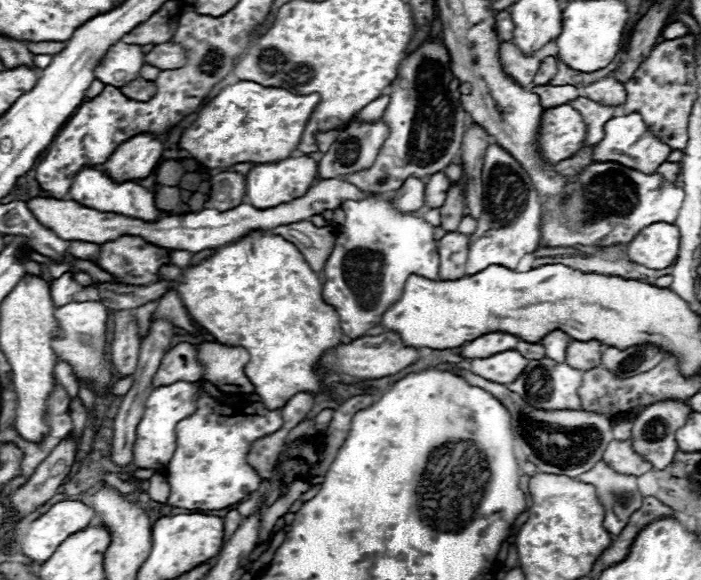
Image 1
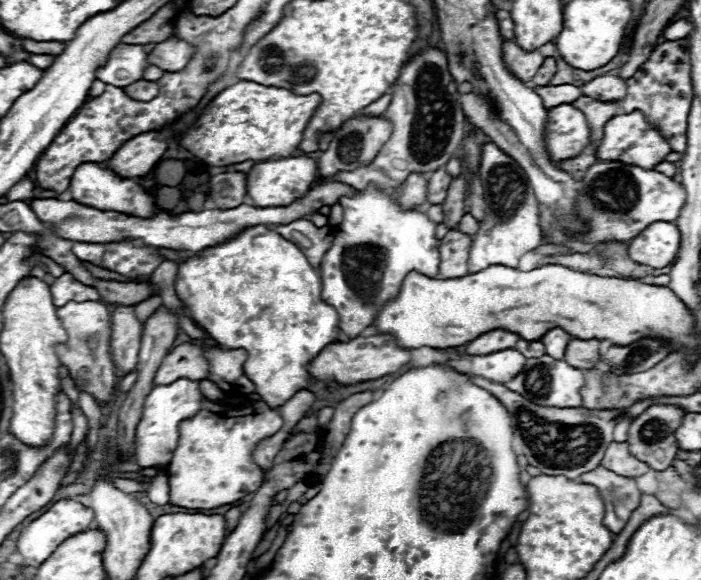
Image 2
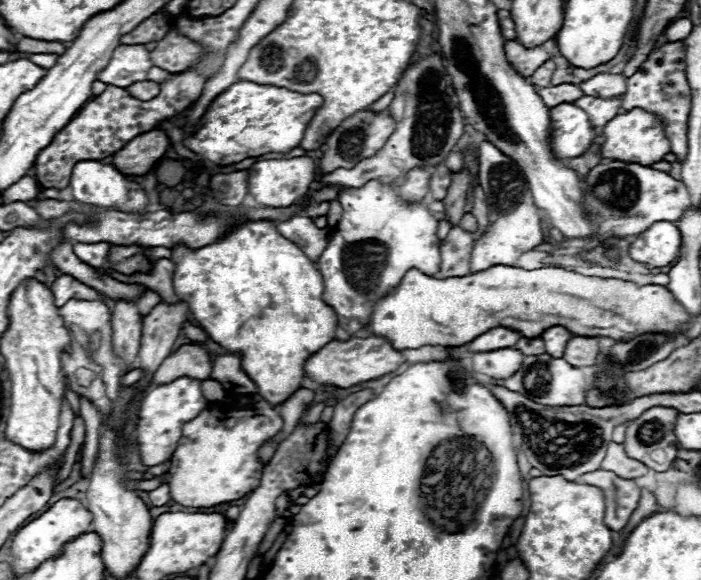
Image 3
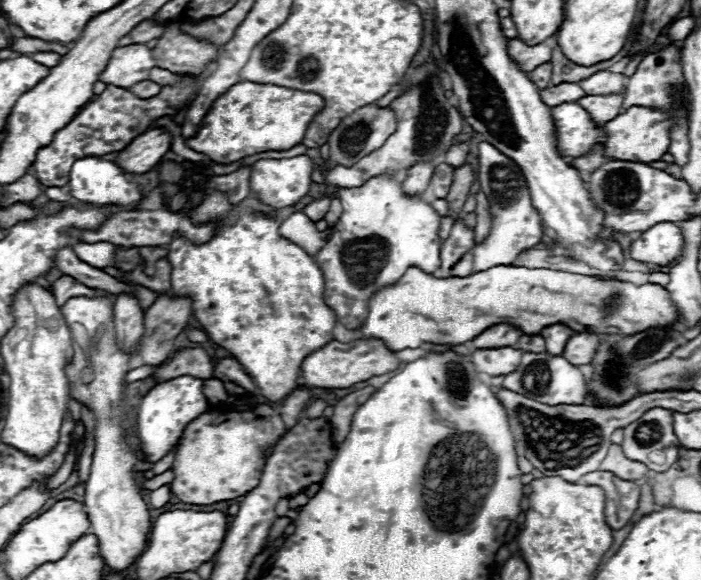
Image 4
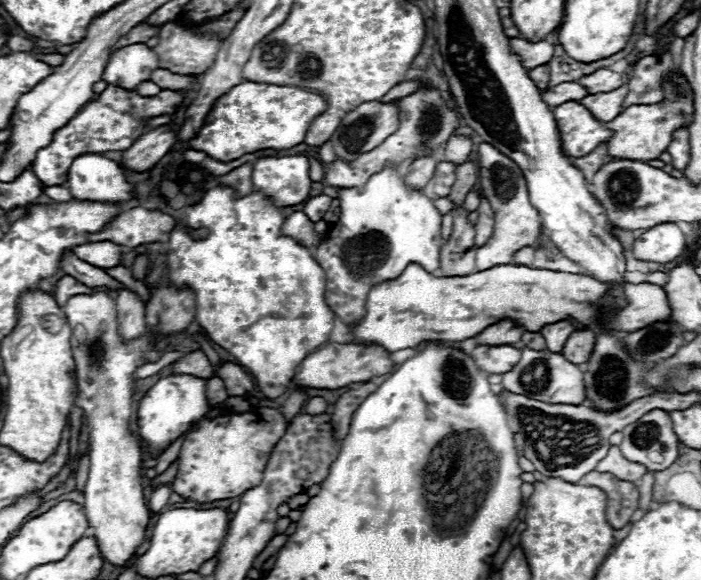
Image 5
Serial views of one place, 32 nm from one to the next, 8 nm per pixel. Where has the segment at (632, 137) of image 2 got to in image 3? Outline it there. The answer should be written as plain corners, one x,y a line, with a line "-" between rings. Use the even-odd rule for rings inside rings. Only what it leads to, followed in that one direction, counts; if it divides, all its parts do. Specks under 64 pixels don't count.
634,108
626,114
618,114
604,126
604,142
600,146
602,158
652,166
654,162
660,162
668,152
670,152
670,142
662,132
662,124
652,114
640,108

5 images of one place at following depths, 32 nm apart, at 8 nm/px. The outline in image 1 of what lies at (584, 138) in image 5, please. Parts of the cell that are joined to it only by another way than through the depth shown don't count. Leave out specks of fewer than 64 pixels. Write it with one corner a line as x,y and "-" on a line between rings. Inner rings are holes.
570,104
548,108
538,130
538,150
548,164
558,164
578,152
586,138
586,126
580,112

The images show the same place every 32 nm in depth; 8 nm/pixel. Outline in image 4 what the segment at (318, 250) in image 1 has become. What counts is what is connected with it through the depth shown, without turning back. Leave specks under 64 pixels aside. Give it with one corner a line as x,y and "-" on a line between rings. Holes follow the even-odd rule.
296,212
290,218
286,218
280,224
280,234
288,240
292,240
294,244
298,244
300,248
304,248
312,258
316,256
316,252
320,252
320,248
328,242
328,230
320,232
314,222
304,214
304,212

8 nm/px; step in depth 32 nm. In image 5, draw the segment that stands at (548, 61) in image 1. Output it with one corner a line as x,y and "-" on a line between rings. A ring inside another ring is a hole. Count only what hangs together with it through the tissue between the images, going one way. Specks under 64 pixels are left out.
546,64
530,70
528,76
530,76
530,80
532,80
540,90
546,90
546,88
550,86
550,84
548,84
548,82
550,82
550,68
548,68

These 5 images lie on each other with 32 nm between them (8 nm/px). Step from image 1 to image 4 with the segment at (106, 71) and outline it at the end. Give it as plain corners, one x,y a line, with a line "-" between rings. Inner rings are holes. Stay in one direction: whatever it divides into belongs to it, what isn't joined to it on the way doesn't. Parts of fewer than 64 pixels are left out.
144,44
118,46
112,52
112,58
104,72
100,74
100,82
130,88
142,80
148,80
150,70
156,66
152,52

